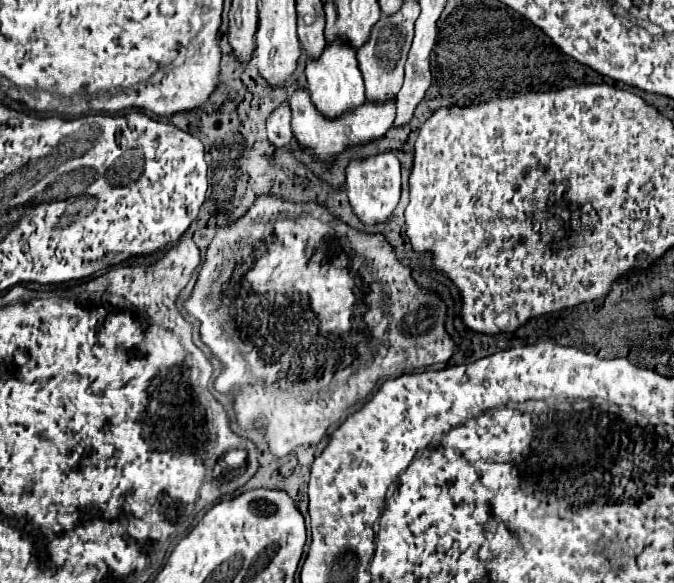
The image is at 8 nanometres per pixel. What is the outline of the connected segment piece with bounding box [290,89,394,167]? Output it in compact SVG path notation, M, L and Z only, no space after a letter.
M308 89L296 91L290 99L290 107L292 107L292 133L294 133L294 139L298 141L300 149L304 153L308 153L314 161L320 161L328 167L332 167L346 149L378 141L390 129L390 125L394 121L394 101L390 101L386 105L364 103L362 107L358 107L352 113L346 113L338 119L326 119L314 109Z

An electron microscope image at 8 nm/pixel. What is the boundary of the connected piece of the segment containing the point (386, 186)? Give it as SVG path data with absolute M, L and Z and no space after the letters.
M384 152L364 161L350 161L346 169L346 193L352 211L364 225L386 223L401 196L401 166L398 158L392 152Z

